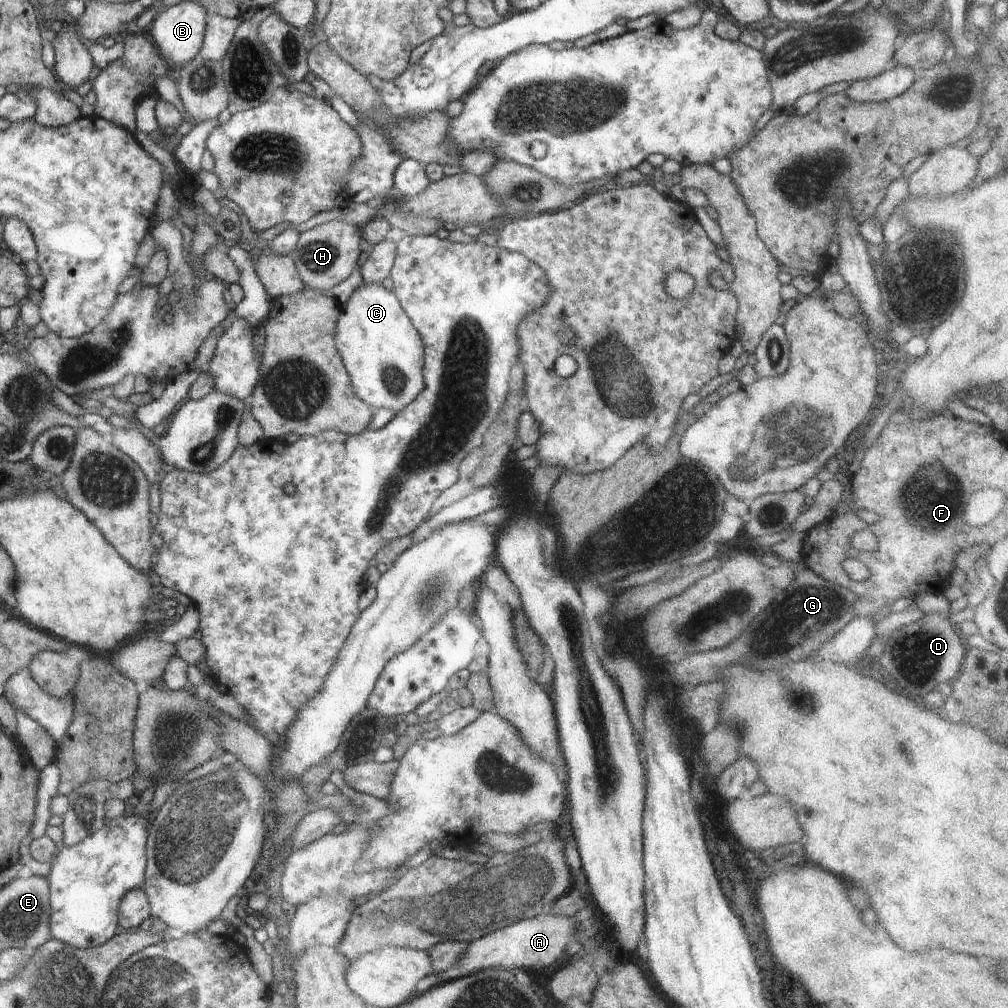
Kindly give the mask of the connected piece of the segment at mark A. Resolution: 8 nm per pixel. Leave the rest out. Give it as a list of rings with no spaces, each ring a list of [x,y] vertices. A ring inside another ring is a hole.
[[[549,911],[535,917],[519,920],[507,927],[490,931],[485,936],[470,941],[466,949],[457,960],[454,967],[468,975],[487,968],[532,968],[532,966],[552,966],[564,950],[576,947],[577,923],[573,917],[553,915]]]

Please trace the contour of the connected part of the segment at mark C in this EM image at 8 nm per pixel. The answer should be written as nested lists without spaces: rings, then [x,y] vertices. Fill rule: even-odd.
[[[377,282],[361,284],[341,305],[341,313],[336,321],[334,342],[348,371],[355,393],[361,401],[367,402],[374,410],[391,408],[397,412],[407,407],[423,389],[424,345],[412,321],[402,310],[395,292]]]

